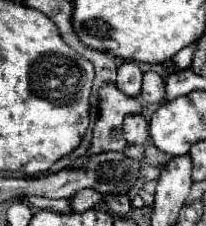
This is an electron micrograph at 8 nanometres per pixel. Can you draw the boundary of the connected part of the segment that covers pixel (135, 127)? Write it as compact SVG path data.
M129 114L123 122L123 134L129 144L145 144L147 140L147 120L143 114Z

